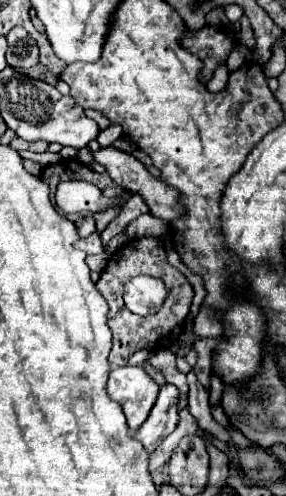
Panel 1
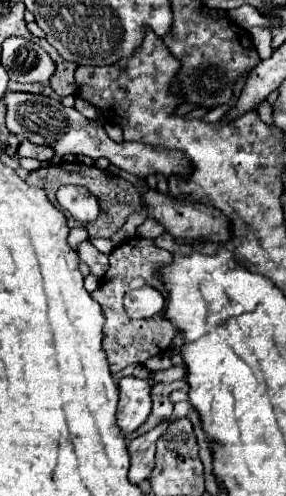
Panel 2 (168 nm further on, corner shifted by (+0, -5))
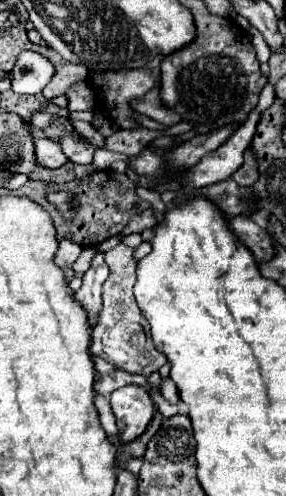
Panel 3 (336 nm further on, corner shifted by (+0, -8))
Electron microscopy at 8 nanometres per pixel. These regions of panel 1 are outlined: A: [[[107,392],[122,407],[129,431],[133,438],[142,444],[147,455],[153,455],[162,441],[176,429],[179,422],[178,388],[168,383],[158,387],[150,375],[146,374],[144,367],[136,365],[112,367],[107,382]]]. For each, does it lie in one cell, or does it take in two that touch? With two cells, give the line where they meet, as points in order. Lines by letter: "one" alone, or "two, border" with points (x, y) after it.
A: two, border (160, 387), (145, 420), (132, 434)

